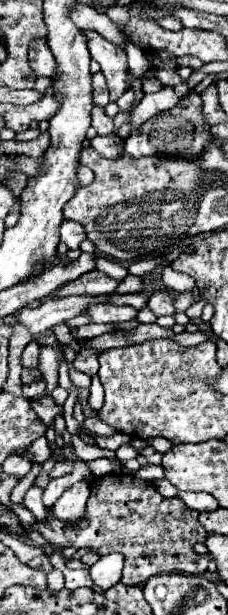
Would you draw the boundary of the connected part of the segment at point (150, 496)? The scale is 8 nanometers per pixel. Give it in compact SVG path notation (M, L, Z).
M124 473L96 477L92 481L92 495L84 519L80 519L72 531L68 531L68 527L64 527L64 523L60 523L52 513L44 521L36 521L34 531L38 531L48 545L58 549L90 549L98 555L122 553L126 559L122 583L128 587L144 585L154 575L202 575L208 571L208 563L212 561L212 557L200 557L194 553L194 545L206 541L206 531L198 521L198 511L188 509L180 497L166 499L152 483Z

